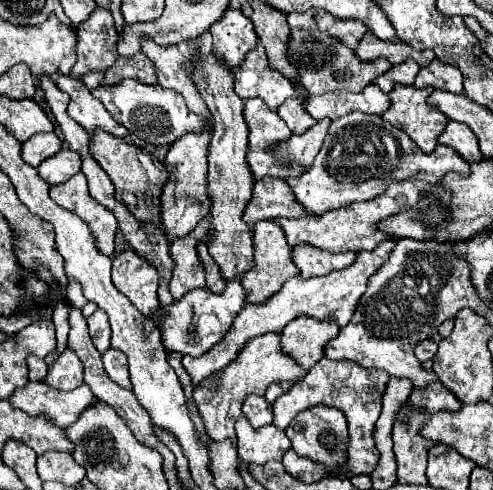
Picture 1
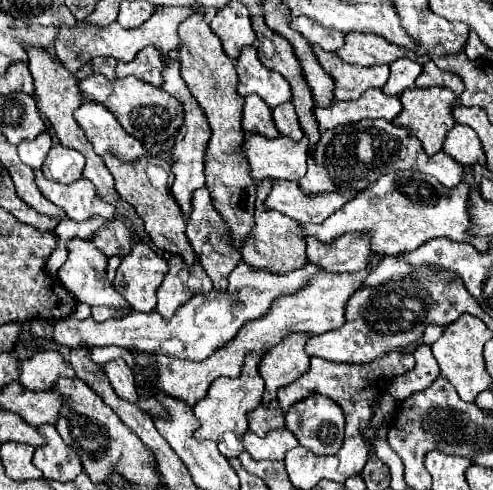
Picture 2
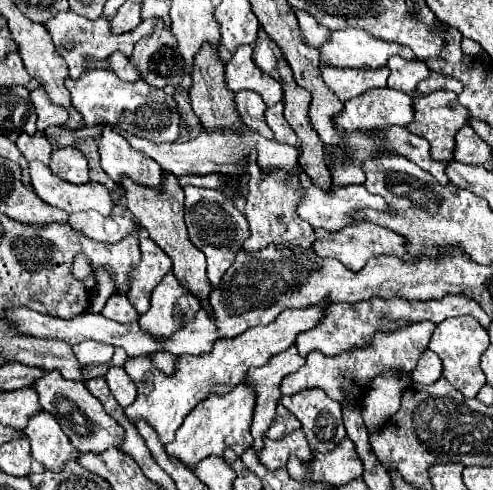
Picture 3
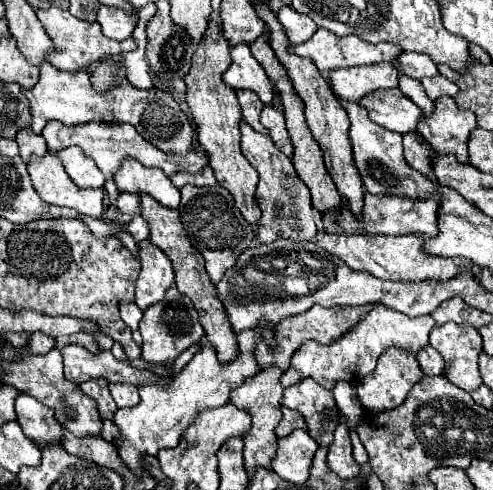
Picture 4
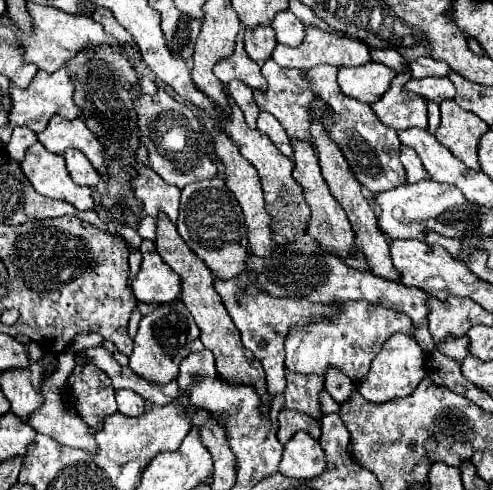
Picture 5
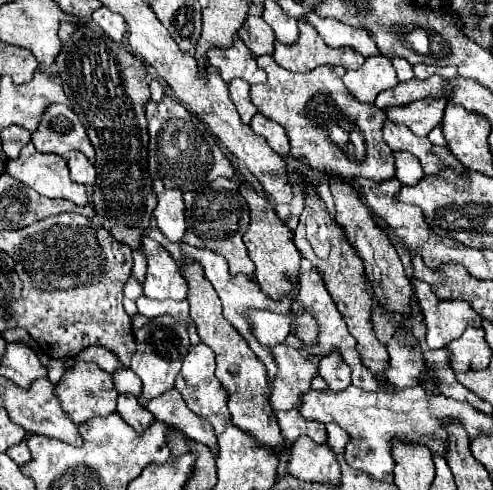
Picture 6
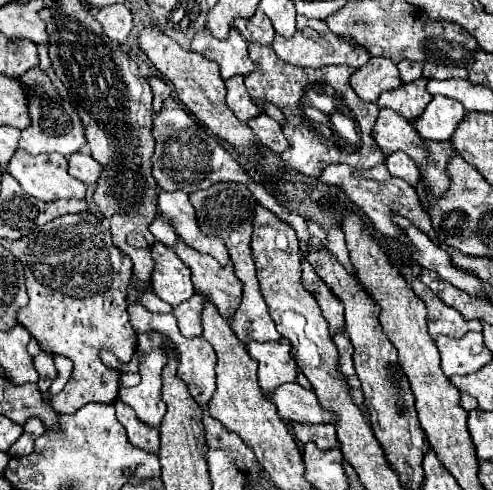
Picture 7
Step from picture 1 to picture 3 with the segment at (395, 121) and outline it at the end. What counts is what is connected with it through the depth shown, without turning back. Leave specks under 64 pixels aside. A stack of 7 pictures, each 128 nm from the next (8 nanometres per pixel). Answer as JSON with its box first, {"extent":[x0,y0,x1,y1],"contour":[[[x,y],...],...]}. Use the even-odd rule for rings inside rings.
{"extent":[406,90,468,160],"contour":[[[438,90],[428,96],[416,96],[414,98],[414,120],[406,128],[418,136],[424,136],[430,142],[430,154],[434,160],[452,160],[452,148],[454,148],[454,134],[458,128],[462,128],[468,120],[468,110],[458,104],[458,98],[454,92]]]}

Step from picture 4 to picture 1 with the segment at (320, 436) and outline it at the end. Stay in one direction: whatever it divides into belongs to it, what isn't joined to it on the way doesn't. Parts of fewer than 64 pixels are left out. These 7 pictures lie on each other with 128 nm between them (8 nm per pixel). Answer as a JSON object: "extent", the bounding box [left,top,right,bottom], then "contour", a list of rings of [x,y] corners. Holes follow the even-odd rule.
{"extent":[286,408,348,472],"contour":[[[308,408],[300,412],[292,424],[286,428],[286,436],[292,442],[292,450],[302,456],[310,458],[316,464],[322,464],[328,472],[334,472],[338,466],[344,466],[346,462],[346,452],[348,452],[348,426],[346,426],[346,416],[336,410],[336,408]]]}

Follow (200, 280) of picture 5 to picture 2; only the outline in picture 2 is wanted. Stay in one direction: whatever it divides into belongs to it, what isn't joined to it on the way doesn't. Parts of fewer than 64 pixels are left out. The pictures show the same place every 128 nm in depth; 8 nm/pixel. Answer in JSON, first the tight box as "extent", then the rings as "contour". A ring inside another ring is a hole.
{"extent":[104,156,196,264],"contour":[[[104,156],[104,164],[106,168],[112,172],[114,180],[116,180],[116,192],[120,194],[122,200],[126,200],[130,206],[134,206],[134,210],[138,212],[138,216],[144,220],[144,228],[146,228],[146,234],[150,236],[150,240],[154,242],[156,248],[164,250],[164,252],[172,252],[172,254],[178,254],[178,256],[184,256],[184,260],[188,264],[194,264],[196,262],[196,254],[192,250],[192,246],[188,244],[188,238],[186,238],[186,220],[176,204],[176,200],[172,198],[170,190],[168,188],[154,188],[150,182],[148,182],[148,176],[144,172],[146,164],[160,164],[162,168],[166,168],[168,176],[170,176],[170,184],[174,180],[174,174],[170,172],[170,164],[158,156],[148,156],[148,158],[140,158],[138,162],[134,164],[124,164],[120,162],[116,156]]]}

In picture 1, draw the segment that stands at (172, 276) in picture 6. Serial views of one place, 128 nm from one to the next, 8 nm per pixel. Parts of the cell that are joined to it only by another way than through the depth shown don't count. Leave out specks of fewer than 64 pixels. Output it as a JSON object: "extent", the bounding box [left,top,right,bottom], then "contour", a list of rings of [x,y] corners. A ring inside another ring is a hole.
{"extent":[112,250,160,316],"contour":[[[124,250],[114,258],[112,282],[144,316],[152,316],[160,308],[156,294],[158,272],[146,260],[140,260],[136,252]]]}

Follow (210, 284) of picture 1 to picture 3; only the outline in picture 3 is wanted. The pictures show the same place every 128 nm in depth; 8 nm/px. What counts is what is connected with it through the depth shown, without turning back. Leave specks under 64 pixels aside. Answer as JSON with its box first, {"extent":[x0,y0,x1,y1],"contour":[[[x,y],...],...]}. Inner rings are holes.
{"extent":[184,186,250,288],"contour":[[[186,186],[184,192],[186,192],[184,218],[186,218],[186,228],[188,228],[188,234],[190,234],[190,242],[198,250],[202,250],[206,254],[206,260],[208,260],[208,280],[210,280],[212,286],[218,288],[222,274],[232,266],[238,250],[242,248],[244,240],[250,236],[246,218],[234,206],[234,202],[224,198],[224,194],[220,190]]]}

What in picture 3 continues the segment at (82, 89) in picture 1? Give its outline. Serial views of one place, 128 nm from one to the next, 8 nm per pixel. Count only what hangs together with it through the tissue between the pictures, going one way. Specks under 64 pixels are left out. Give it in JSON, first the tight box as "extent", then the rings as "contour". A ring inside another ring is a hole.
{"extent":[96,124,162,186],"contour":[[[100,124],[102,134],[96,140],[100,166],[114,180],[120,182],[120,176],[128,176],[144,186],[160,186],[162,184],[162,168],[146,154],[134,150],[130,142],[118,134],[110,124]]]}

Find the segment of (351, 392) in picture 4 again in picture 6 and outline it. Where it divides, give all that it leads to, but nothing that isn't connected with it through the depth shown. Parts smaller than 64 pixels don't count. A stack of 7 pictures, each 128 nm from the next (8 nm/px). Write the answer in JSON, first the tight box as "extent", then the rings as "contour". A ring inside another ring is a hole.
{"extent":[318,352,350,392],"contour":[[[332,352],[330,356],[320,360],[318,374],[326,380],[326,384],[332,392],[340,392],[350,386],[350,368],[348,368],[348,364],[344,364],[340,360],[338,352]]]}

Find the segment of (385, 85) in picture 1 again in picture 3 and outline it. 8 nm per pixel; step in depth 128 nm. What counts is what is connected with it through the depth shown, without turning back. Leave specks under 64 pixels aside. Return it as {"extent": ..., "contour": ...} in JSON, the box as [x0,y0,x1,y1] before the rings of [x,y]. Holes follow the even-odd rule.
{"extent":[388,56,430,94],"contour":[[[392,56],[392,60],[388,60],[388,68],[390,68],[388,88],[394,88],[406,94],[412,94],[416,90],[416,84],[430,74],[428,66],[422,60],[408,62],[400,56]]]}

